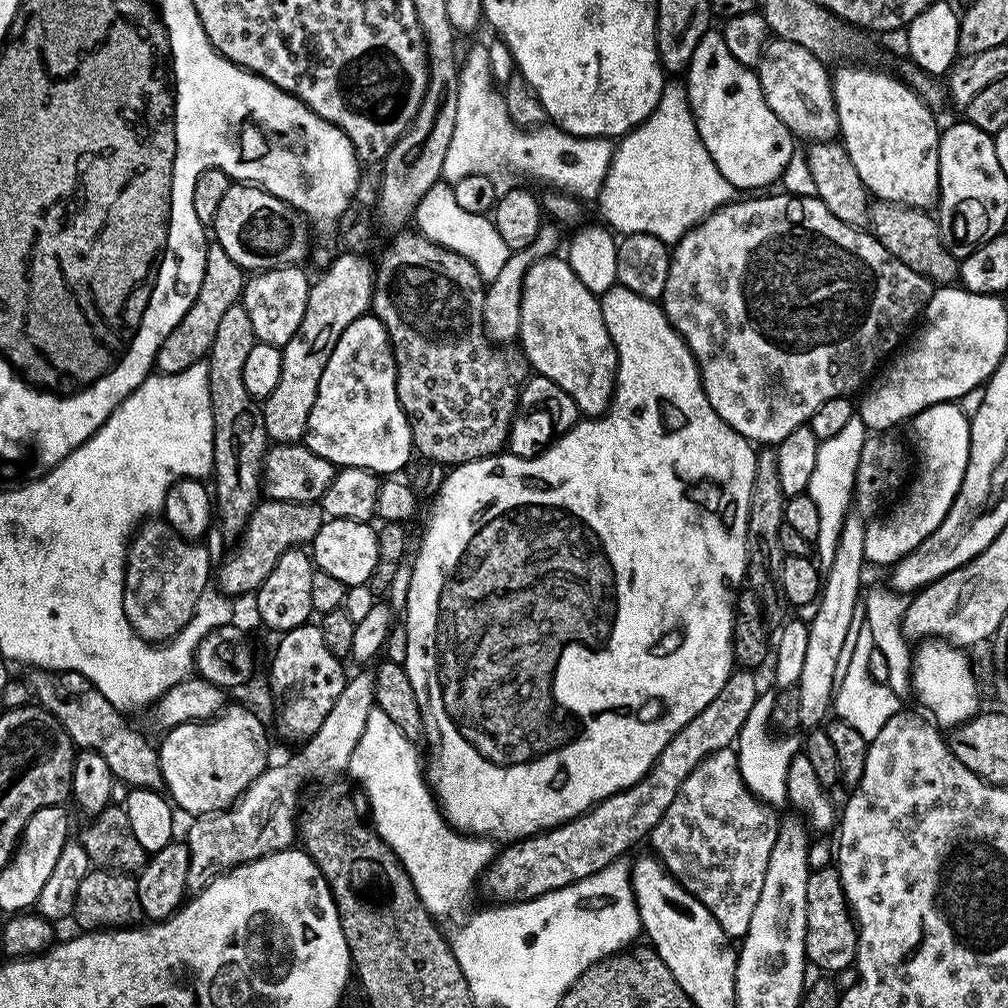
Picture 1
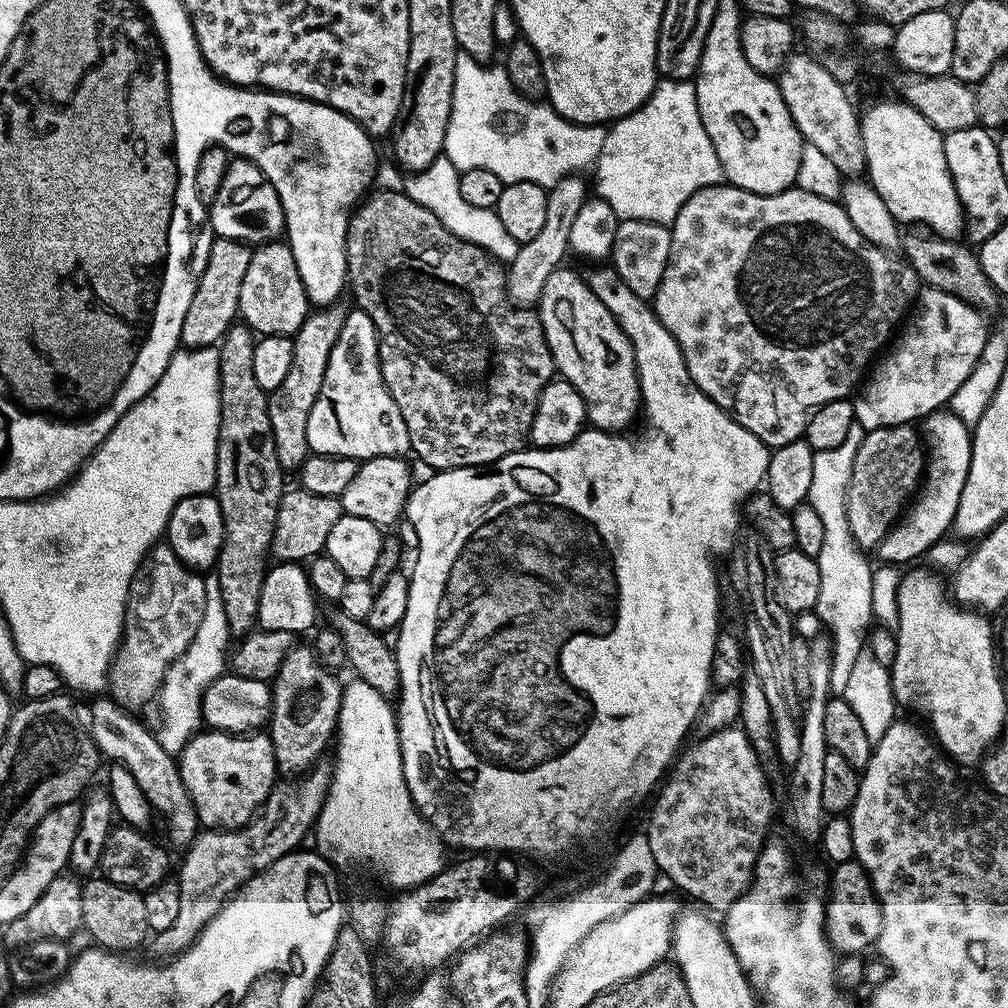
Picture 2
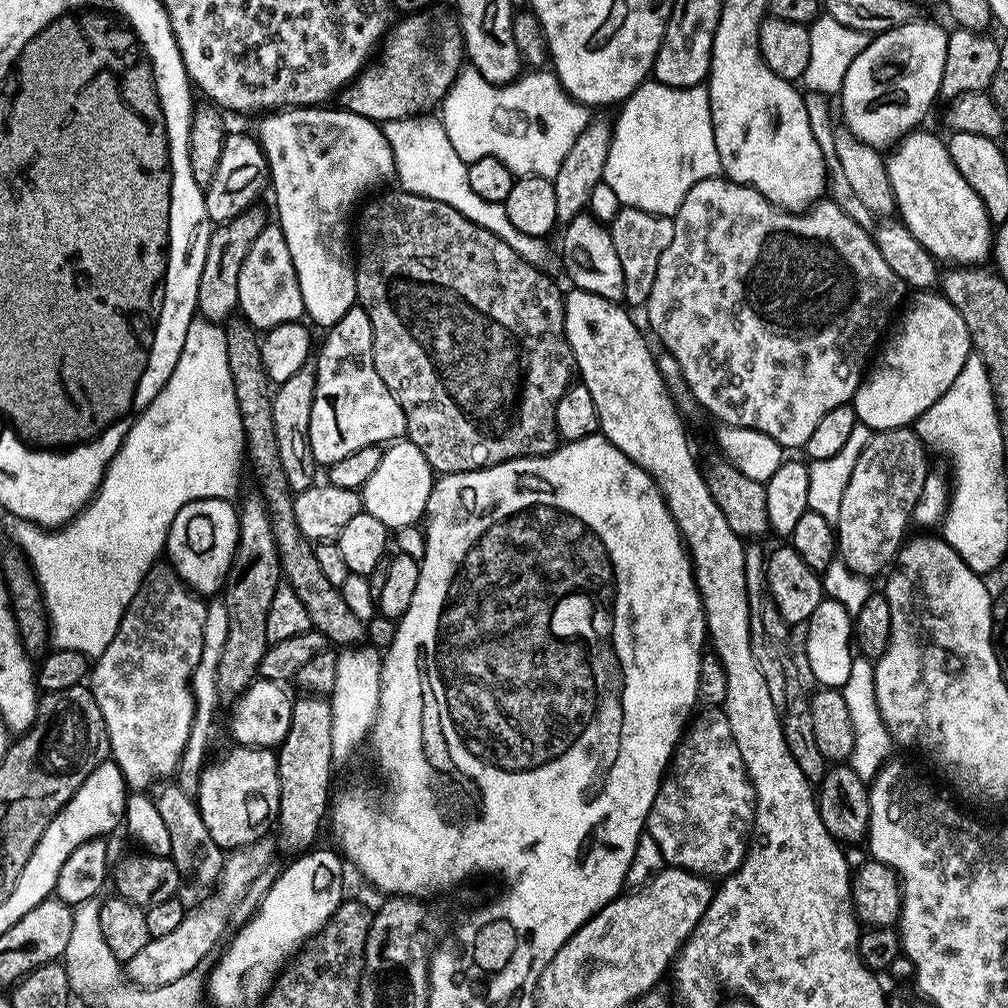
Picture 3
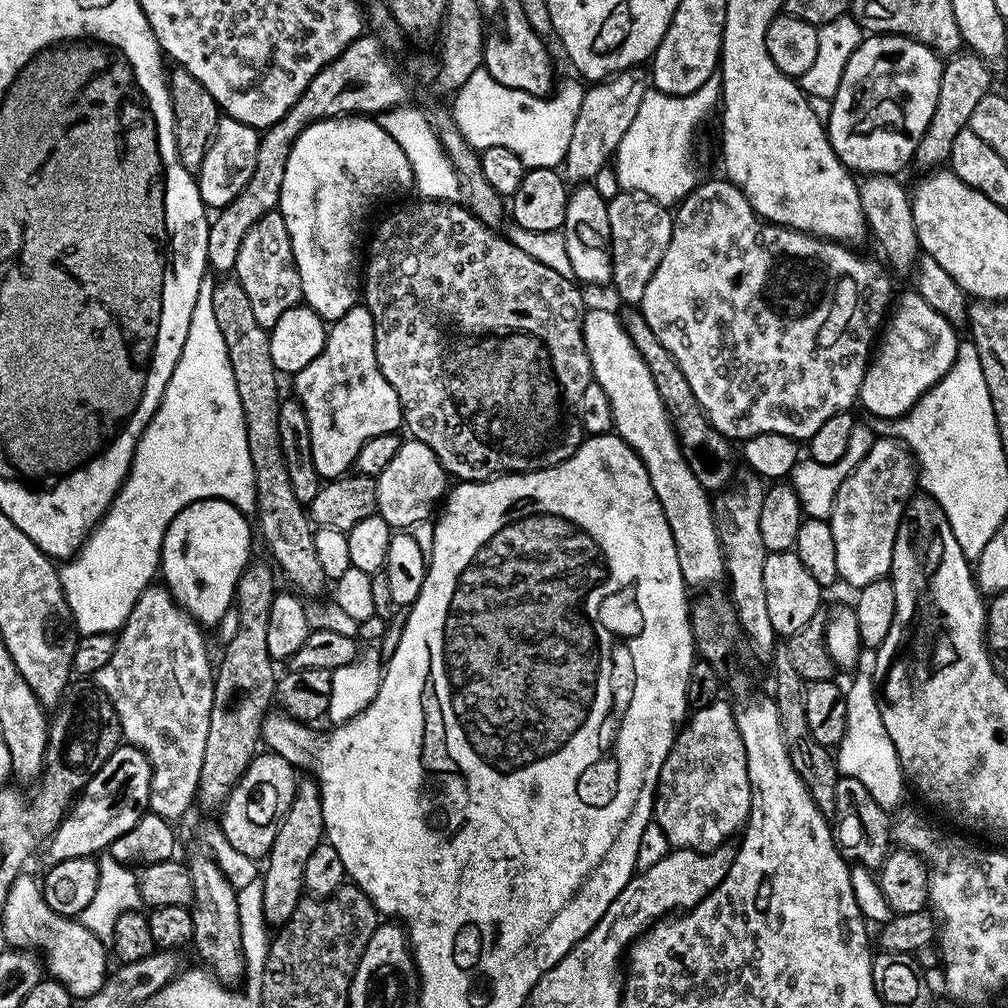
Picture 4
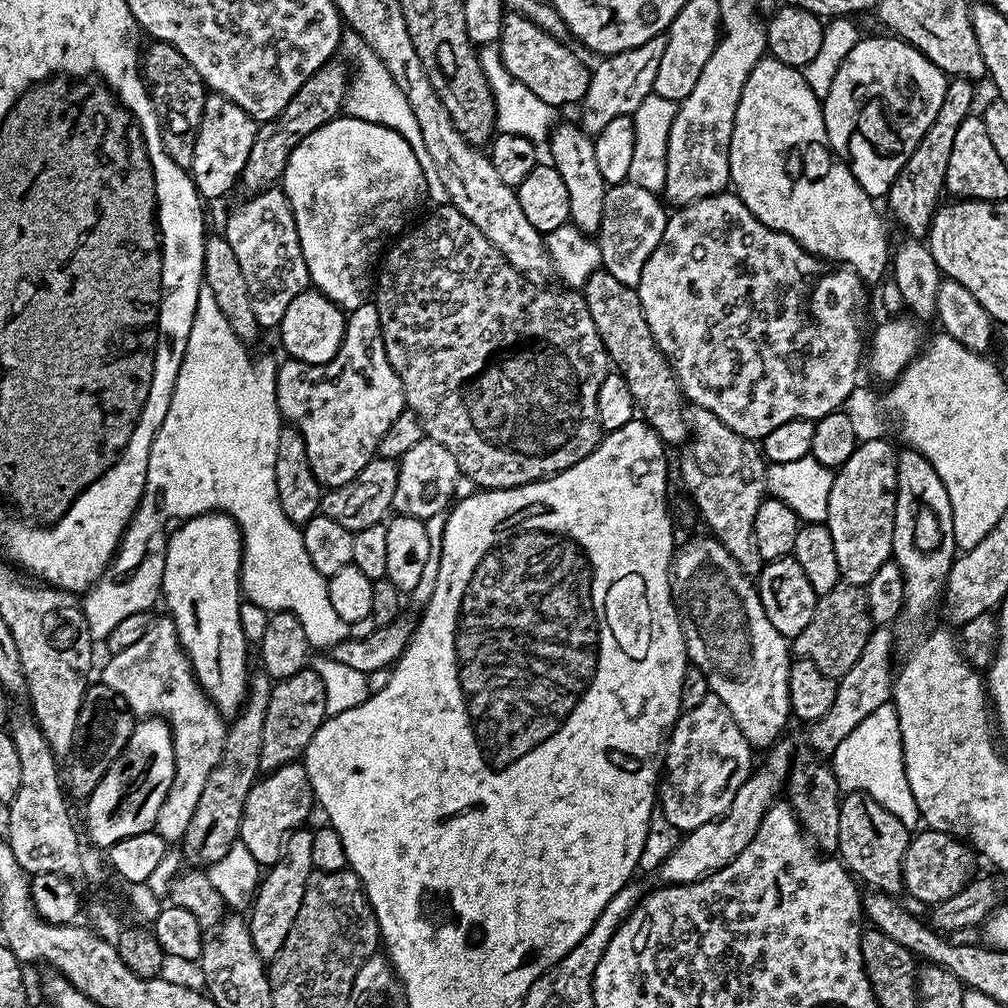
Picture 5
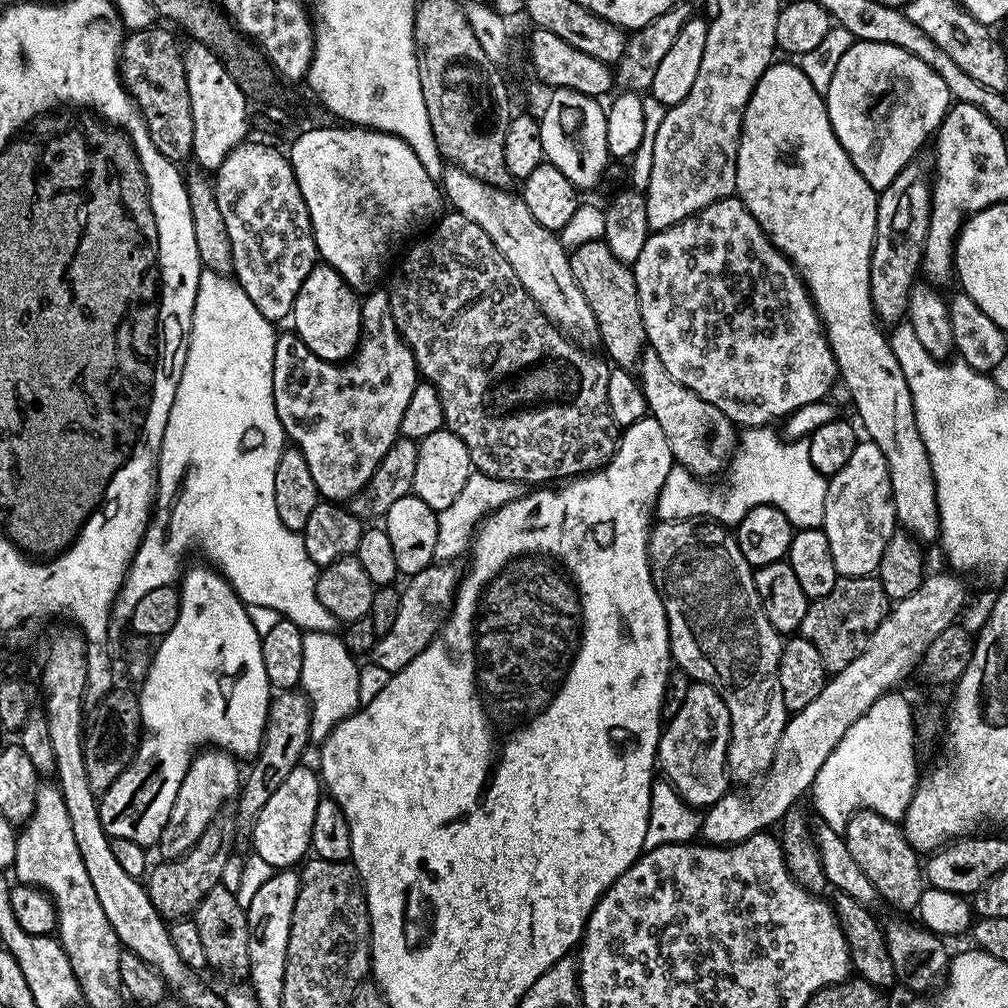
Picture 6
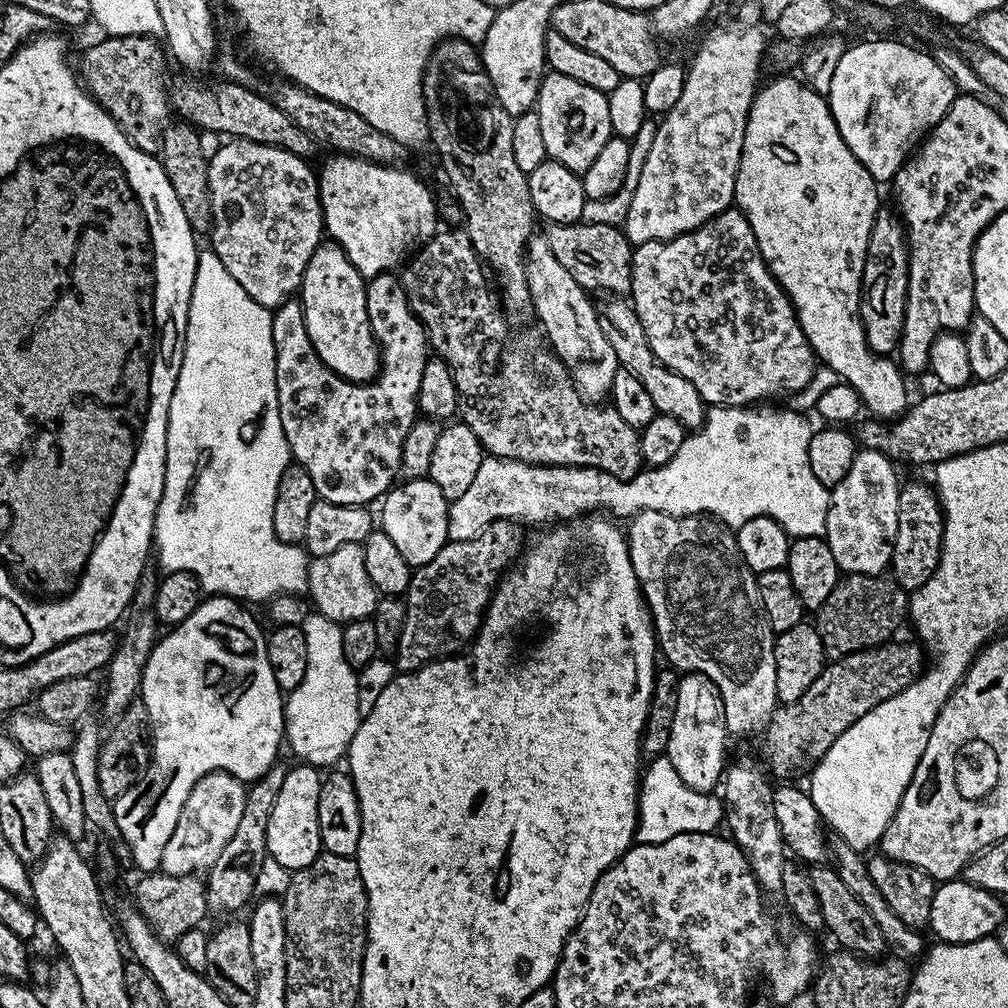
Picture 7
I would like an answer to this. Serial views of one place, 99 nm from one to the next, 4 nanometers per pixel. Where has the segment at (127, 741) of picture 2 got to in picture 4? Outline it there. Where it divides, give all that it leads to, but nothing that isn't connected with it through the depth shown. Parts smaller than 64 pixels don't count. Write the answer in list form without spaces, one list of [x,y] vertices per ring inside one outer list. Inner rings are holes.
[[[202,854],[187,861],[193,882],[193,900],[190,905],[194,930],[192,944],[205,960],[207,971],[211,972],[225,986],[236,986],[244,979],[244,951],[242,930],[238,922],[237,888],[226,880],[226,875],[216,865],[211,855]]]

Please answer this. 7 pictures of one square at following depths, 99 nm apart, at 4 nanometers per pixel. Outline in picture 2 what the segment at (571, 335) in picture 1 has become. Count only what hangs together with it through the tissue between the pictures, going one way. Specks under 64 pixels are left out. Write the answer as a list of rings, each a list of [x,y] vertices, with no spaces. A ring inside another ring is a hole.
[[[561,266],[546,278],[546,286],[542,286],[538,315],[542,322],[542,330],[546,334],[546,342],[550,346],[552,360],[556,364],[556,372],[582,394],[586,402],[588,424],[593,429],[613,434],[623,433],[632,424],[635,416],[642,412],[640,398],[640,373],[636,371],[636,359],[630,338],[618,326],[618,322],[606,310],[602,302],[588,288],[588,281],[583,275],[571,272],[568,266]]]

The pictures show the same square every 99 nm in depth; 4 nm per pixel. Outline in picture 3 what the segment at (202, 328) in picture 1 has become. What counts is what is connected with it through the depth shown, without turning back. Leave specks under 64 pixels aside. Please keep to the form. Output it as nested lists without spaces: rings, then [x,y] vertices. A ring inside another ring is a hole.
[[[253,206],[232,220],[217,223],[213,227],[206,246],[206,262],[202,262],[202,278],[198,282],[196,299],[199,315],[203,319],[224,322],[237,311],[238,274],[242,274],[242,262],[246,262],[246,254],[250,254],[254,238],[258,238],[258,234],[262,234],[262,230],[269,223],[270,216],[267,216],[260,206]]]

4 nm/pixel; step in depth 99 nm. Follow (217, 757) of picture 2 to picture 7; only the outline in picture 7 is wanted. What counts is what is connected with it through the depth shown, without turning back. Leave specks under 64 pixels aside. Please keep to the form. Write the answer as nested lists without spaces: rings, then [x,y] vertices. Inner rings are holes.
[[[300,762],[297,768],[289,767],[284,773],[282,791],[274,811],[270,813],[270,826],[266,826],[268,854],[275,862],[291,873],[302,870],[314,862],[322,851],[320,846],[320,823],[318,822],[318,794],[322,772],[319,767]]]

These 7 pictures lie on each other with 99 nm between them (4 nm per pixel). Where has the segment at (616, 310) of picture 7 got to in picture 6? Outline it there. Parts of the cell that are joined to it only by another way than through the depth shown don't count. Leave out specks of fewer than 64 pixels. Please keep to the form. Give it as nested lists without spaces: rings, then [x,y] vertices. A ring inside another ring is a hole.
[[[651,346],[645,347],[638,365],[640,389],[648,403],[649,413],[658,426],[662,426],[662,434],[666,434],[666,442],[670,442],[673,461],[679,467],[688,469],[701,478],[716,476],[729,467],[730,461],[738,447],[738,428],[718,410],[718,406],[710,406],[694,390],[682,386],[662,366],[662,358]]]

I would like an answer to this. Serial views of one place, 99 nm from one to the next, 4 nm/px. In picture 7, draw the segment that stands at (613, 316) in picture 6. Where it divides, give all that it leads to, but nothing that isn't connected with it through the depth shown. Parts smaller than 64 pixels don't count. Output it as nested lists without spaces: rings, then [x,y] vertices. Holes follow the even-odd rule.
[[[581,222],[579,224],[548,224],[546,235],[554,258],[570,270],[574,282],[593,293],[611,294],[627,297],[632,290],[632,253],[633,245],[628,243],[623,231],[614,225],[596,225]]]

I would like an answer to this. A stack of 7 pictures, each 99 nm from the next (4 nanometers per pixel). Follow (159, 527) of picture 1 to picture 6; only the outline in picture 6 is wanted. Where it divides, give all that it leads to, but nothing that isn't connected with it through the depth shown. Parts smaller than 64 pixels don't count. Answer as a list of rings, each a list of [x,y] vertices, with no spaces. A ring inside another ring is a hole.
[[[204,750],[192,757],[192,765],[186,770],[186,778],[182,778],[182,786],[178,786],[178,798],[174,798],[174,806],[170,810],[170,818],[166,822],[166,826],[160,835],[158,851],[161,857],[175,858],[186,854],[186,850],[190,850],[194,846],[194,842],[198,842],[198,838],[202,838],[202,834],[212,824],[217,816],[221,815],[224,803],[235,801],[242,783],[242,768],[238,765],[237,757],[231,752],[223,750]]]

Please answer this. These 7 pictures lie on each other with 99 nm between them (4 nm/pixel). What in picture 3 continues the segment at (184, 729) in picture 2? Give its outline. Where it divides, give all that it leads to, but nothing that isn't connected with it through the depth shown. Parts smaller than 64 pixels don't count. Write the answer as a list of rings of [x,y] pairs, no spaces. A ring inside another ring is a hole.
[[[214,598],[208,603],[206,626],[203,628],[203,650],[202,658],[195,668],[191,678],[192,694],[196,702],[195,718],[191,724],[190,738],[187,739],[187,748],[176,771],[176,782],[183,792],[194,796],[199,793],[201,774],[206,766],[206,750],[214,724],[214,714],[217,706],[220,706],[219,692],[217,690],[218,664],[221,661],[222,649],[226,642],[226,632],[229,630],[229,619],[226,613],[226,606],[223,599]],[[214,600],[214,601],[212,601]],[[206,758],[206,759],[205,759]]]

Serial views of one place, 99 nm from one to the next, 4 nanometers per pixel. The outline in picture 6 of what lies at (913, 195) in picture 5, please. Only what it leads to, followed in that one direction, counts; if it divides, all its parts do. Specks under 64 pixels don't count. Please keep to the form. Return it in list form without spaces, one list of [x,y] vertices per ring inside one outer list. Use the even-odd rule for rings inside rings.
[[[917,158],[910,161],[905,168],[879,192],[876,201],[876,229],[874,230],[874,246],[870,260],[870,298],[876,319],[881,325],[895,326],[908,315],[908,296],[912,285],[917,283],[918,273],[924,259],[924,243],[930,230],[930,210],[932,209],[932,182],[934,164],[931,159]]]

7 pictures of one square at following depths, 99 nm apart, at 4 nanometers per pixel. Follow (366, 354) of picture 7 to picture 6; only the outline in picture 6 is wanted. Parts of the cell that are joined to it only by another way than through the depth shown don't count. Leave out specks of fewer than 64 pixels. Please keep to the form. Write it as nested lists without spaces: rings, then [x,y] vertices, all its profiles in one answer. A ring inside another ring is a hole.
[[[320,262],[306,274],[306,282],[302,282],[302,290],[298,290],[290,324],[298,339],[306,342],[318,358],[344,362],[355,353],[360,343],[361,303],[361,297],[341,276],[329,264]]]

